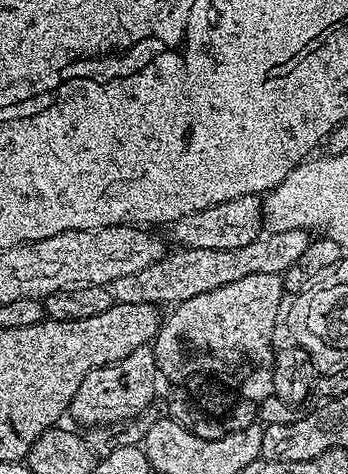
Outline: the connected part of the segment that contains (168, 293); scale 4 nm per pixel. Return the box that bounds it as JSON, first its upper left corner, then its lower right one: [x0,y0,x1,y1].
[109,228,308,306]

